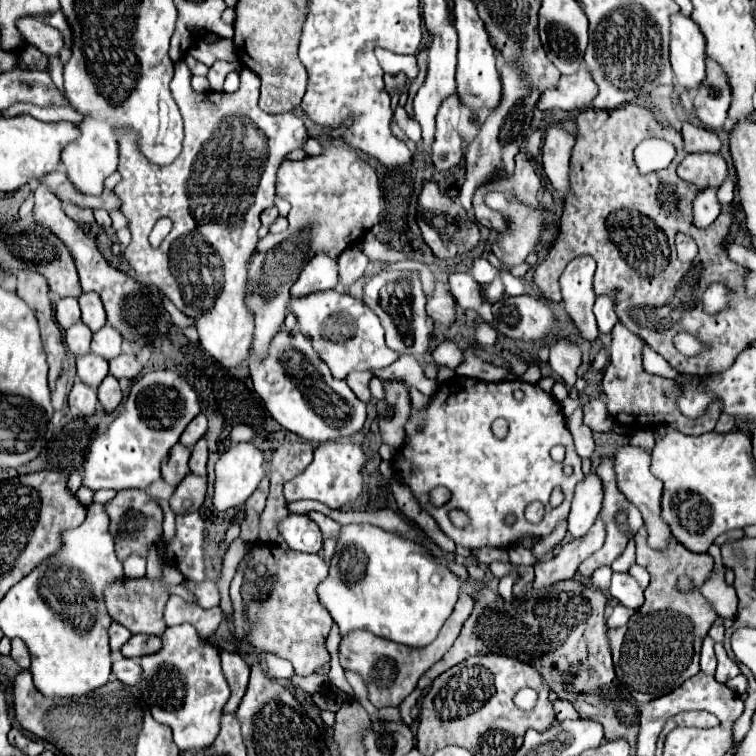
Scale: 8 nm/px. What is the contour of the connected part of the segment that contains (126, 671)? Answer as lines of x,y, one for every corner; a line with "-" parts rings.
115,658
113,662
113,674
119,682
127,684
127,686
137,686
141,680
141,666
139,660
129,660
129,658

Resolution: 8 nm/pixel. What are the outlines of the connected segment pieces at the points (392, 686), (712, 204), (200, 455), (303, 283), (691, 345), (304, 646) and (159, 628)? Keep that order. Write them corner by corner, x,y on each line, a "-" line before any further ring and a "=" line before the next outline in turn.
461,592
453,614
447,618
447,622
441,628
441,634
425,648
409,648
409,646
397,644
391,640
383,640
383,638
379,638
371,632
365,632
365,630
351,630
349,634
341,636
339,662
341,662
343,670
351,670
351,672
357,672
363,676
369,702
375,708
399,706
417,688
417,680
435,662
439,662
439,658
453,646
455,638
459,636
459,632
463,628
463,622
469,618
469,614
473,610
473,604
475,604
475,600
467,592
=
705,190
693,200
693,226
707,228
721,214
721,206
717,202
717,190
=
201,438
201,440
193,446
189,468
191,468
191,472
197,474
197,476
207,476
205,464
207,464
207,442
=
325,254
313,256
299,274
299,280
291,286
291,296
305,296
317,290
335,288
339,282
337,262
=
685,332
677,334
675,346
677,346
677,350
681,350
681,352
687,354
687,356
699,354
699,352
705,348
701,342
697,342
697,338
691,338
691,334
685,334
=
253,544
251,560
243,570
243,582
259,582
255,566
263,564
269,574
271,588
269,594
251,598
249,610
249,632
247,644
257,652
275,652
293,664
295,674
313,674
319,666
329,664
329,652
325,648
325,638
333,626
331,614
321,606
317,598
317,584
325,580
329,565
319,554
301,554
293,550
281,550
273,544
=
171,564
165,566
163,570
163,584
159,582
149,582
147,578
139,578
139,580
123,580
123,582
115,582
113,588
109,588
105,592
105,602
107,602
107,610
109,610
109,616
123,624
125,628
129,628
133,634
137,632
143,632
143,634
157,634
161,636
165,632
165,620
163,620
163,610
165,610
165,604
167,604
167,590
165,590
165,584
167,586
173,586
173,584
179,584
183,580
183,576
179,574
179,570

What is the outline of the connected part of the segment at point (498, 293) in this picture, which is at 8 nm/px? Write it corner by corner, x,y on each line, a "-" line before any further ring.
495,278
489,286
487,286
487,290
485,290
485,296
487,296
487,302
497,302
501,296
503,296
503,290
505,290
505,286
503,286
503,282
499,280
499,278

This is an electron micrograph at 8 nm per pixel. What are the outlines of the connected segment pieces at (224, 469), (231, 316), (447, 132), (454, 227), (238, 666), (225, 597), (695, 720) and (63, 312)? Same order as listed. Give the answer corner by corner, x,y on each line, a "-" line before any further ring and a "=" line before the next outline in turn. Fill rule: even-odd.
251,442
231,446
227,452
221,454
221,458
215,464
215,494
213,494
215,510
225,512
241,506
255,492
257,484
265,474
267,474
267,466
261,450
257,450
=
183,60
175,64
175,76
173,76
173,80
171,80
171,94
173,94
173,98
175,98
175,102
177,102
177,106
179,106
179,110
181,110
183,122
185,122
185,138
183,138
183,150
181,150
179,158
173,160
173,164
157,166
157,164
149,162
149,160
141,154
141,150
139,150
135,138
131,136
131,130
127,130
127,128
117,130
117,132
119,132
119,168
117,168
117,172
123,176
123,180
115,186
115,194
123,200
121,212
127,216
127,220
129,220
129,230
131,230
131,234
133,234
133,240
131,240
131,244
125,248
123,256
125,256
125,260
129,262
129,266
135,270
135,274
137,274
139,278
147,278
147,280
149,280
151,284
155,284
183,314
187,314
187,316
191,316
191,318
197,320
197,332
199,332
201,346
203,346
217,362
221,362
223,366
235,368
235,366
245,364
245,360
249,358
251,340
253,340
253,320
249,318
249,308
245,306
245,280
247,280
247,266
245,266
245,264
247,264
247,258
253,254
255,244
257,244
257,240
259,240
259,236
257,236
257,230
259,230
259,226
261,226
259,214
261,214
263,210
275,206
275,174
277,174
279,164
287,158
289,152
293,152
293,150
297,150
297,148
303,148
303,144
307,142
309,134
307,134
307,130
305,130
305,126
303,126
303,120
301,120
299,116
295,116
293,112
287,112
287,114
265,114
265,112
257,106
257,100
259,100
259,78
257,78
257,74
253,74
249,68
245,68
245,70
241,72
239,90
233,92
233,94
225,94
225,92
223,92
223,94
217,94
217,92
197,94
197,92
191,88
191,77
192,74
-
165,216
169,216
169,218
173,220
173,230
171,230
171,234
163,240
163,244
161,244
159,248
151,248
149,242
147,242
147,236
149,236
153,224
155,224
159,218
165,218
=
447,98
445,106
441,106
437,114
437,132
433,144
433,166
437,172
447,172
449,168
457,166
463,158
463,138
457,132
457,124
465,118
469,110
461,106
459,98
=
433,180
425,182
423,192
419,196
417,224
421,228
421,234
423,234
423,238
427,242
427,246
433,250
433,254
437,258
453,258
453,256
465,254
465,252
473,250
479,244
479,238
481,238
479,226
469,220
465,208
459,202
443,196
437,190
437,184
=
227,650
221,652
221,664
223,664
223,674
227,678
227,684
231,688
231,698
223,706
223,714
231,714
237,710
241,698
245,696
247,682
249,682
249,666
239,654
231,654
=
235,538
231,544
229,544
229,550
225,554
225,560
223,560
223,568
221,568
221,574
219,574
219,580
217,580
217,588
221,592
221,610
225,614
225,618
231,616
233,608
231,608
231,598
229,598
229,584
235,576
235,570
239,566
239,562
243,560
245,556
245,542
241,542
241,538
=
705,710
681,712
681,714
677,714
677,716
669,718
669,720
667,720
667,724
665,724
665,728
663,728
663,732
661,732
661,736
659,736
659,742
657,742
657,754
661,754
661,752
663,752
663,740
665,740
665,736
667,736
673,728
677,728
677,726
713,728
713,726
717,726
717,722
719,722
719,720
717,720
713,714
705,712
=
63,298
55,304
55,320
57,324
67,330
69,326
77,324
81,320
81,310
77,298

